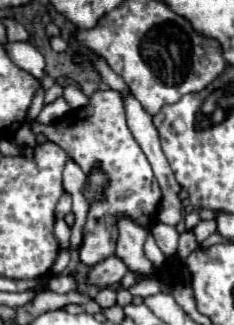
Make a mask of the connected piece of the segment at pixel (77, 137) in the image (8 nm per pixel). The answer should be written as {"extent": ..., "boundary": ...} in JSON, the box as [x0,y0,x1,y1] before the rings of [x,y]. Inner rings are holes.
{"extent":[31,91,161,267],"boundary":[[[97,91],[91,95],[91,103],[83,109],[75,109],[69,115],[65,115],[61,121],[51,125],[41,125],[37,121],[31,123],[35,133],[43,133],[49,141],[57,143],[61,149],[69,153],[69,157],[85,171],[89,173],[95,165],[101,165],[103,171],[109,175],[109,187],[107,187],[107,199],[105,203],[93,203],[89,207],[89,217],[85,223],[83,233],[83,245],[79,249],[79,257],[85,265],[93,267],[107,259],[109,245],[113,245],[113,229],[115,221],[121,215],[129,215],[135,219],[141,227],[151,229],[151,223],[157,217],[159,197],[161,189],[155,183],[151,165],[147,157],[143,155],[141,147],[133,139],[125,115],[123,115],[123,101],[119,91]]]}

